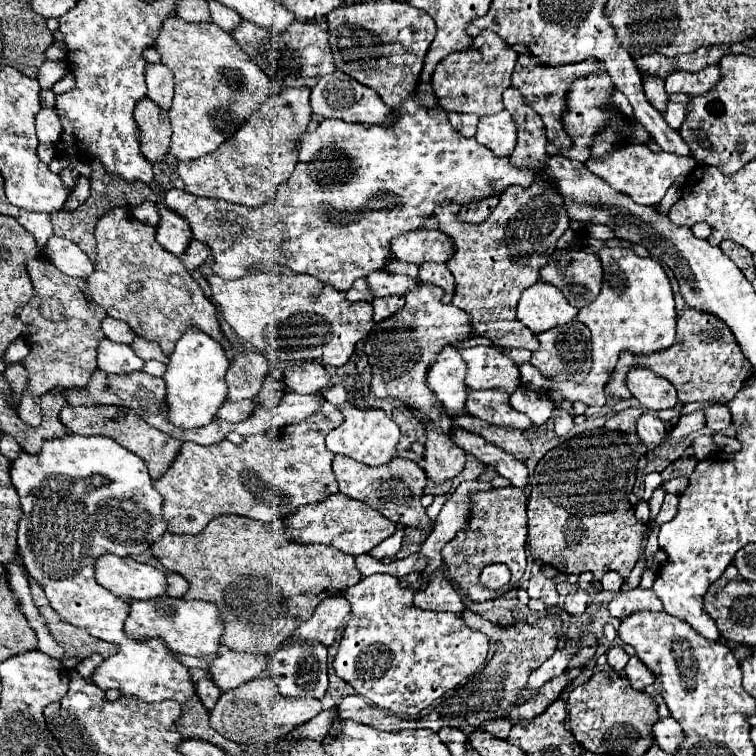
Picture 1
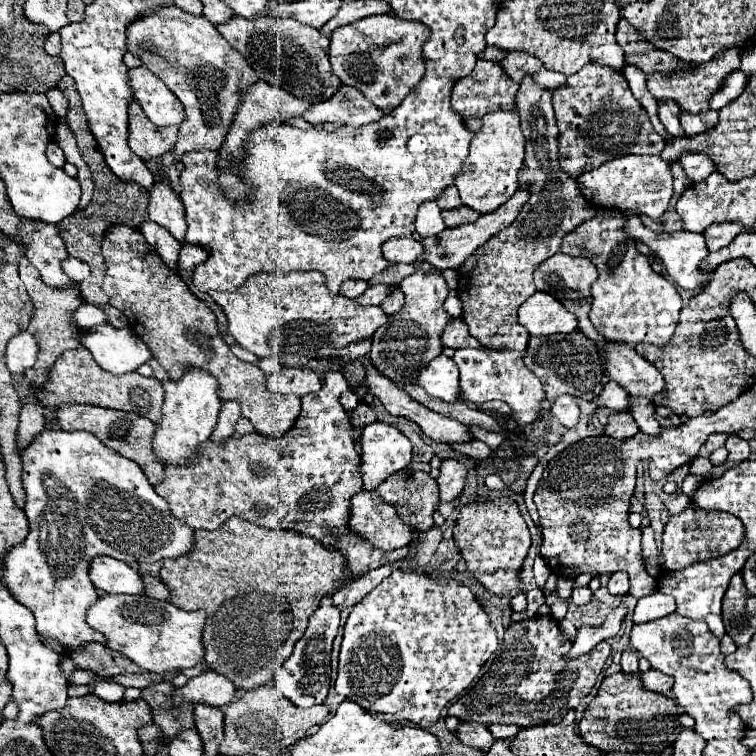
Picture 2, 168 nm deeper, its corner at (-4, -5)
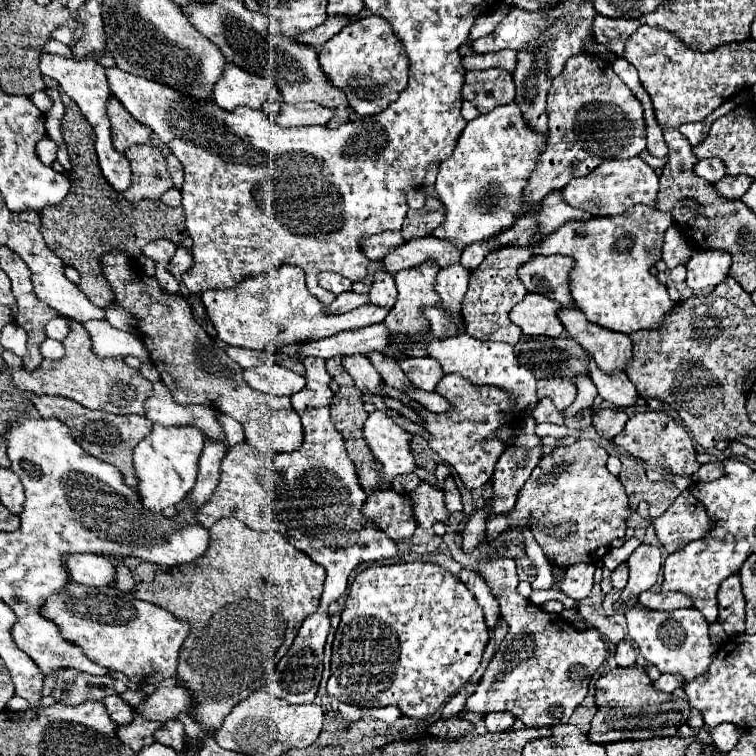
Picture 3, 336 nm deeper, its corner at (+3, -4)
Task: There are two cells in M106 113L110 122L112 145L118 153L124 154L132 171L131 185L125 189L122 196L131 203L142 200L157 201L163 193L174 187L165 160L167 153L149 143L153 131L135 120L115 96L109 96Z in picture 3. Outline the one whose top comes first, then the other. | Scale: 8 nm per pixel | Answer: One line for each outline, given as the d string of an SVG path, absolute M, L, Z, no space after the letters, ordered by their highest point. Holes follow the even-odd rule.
M109 96L106 113L110 122L111 142L118 153L125 154L129 147L151 139L153 131L135 120L115 96Z
M149 142L133 145L125 151L124 157L129 161L132 176L131 185L122 194L131 203L142 200L158 200L173 186L167 169L165 151Z

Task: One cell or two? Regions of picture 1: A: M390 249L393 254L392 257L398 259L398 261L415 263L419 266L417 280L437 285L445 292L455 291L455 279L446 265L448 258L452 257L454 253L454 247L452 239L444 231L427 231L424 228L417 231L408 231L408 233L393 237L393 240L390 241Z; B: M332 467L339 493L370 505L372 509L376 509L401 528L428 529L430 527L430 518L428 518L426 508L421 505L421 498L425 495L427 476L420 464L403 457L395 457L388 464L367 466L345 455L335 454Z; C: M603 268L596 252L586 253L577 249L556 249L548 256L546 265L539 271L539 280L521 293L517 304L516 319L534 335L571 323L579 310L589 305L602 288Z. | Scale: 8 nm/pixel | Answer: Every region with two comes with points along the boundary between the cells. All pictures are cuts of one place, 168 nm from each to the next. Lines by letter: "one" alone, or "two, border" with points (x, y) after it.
A: two, border (445, 263), (429, 261), (418, 265)
B: one
C: two, border (539, 280), (555, 286), (567, 301), (578, 310)

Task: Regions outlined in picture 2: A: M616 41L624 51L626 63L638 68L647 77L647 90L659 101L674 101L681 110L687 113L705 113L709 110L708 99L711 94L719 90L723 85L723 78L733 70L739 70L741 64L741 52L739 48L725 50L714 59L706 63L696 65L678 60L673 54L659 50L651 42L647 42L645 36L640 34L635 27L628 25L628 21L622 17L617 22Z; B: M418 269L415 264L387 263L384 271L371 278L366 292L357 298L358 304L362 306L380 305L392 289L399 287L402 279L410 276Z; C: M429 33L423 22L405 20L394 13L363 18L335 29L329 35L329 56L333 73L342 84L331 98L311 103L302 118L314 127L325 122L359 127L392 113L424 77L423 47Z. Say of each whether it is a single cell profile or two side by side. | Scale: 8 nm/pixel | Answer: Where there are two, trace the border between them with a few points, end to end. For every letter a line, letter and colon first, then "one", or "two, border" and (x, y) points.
A: two, border (698, 65), (675, 69), (669, 74), (654, 72), (647, 77)
B: two, border (369, 285), (381, 282), (395, 286)
C: two, border (342, 84), (356, 87), (384, 113)

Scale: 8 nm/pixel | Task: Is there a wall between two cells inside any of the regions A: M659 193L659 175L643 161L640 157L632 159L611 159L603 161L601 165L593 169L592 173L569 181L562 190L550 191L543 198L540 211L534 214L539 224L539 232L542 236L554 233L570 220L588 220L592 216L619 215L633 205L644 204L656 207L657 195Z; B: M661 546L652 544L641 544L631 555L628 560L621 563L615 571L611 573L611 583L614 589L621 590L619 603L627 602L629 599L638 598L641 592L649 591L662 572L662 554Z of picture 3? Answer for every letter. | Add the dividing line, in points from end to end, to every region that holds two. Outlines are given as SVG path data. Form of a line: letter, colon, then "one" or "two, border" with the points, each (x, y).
A: two, border (562, 190), (562, 198), (567, 203), (575, 208), (586, 211), (591, 216)
B: two, border (626, 561), (628, 565), (628, 579), (621, 590)

